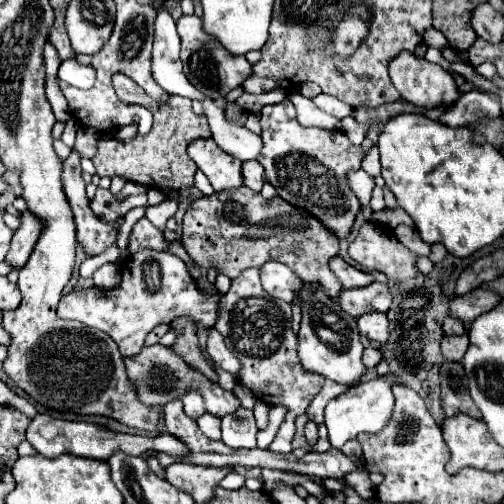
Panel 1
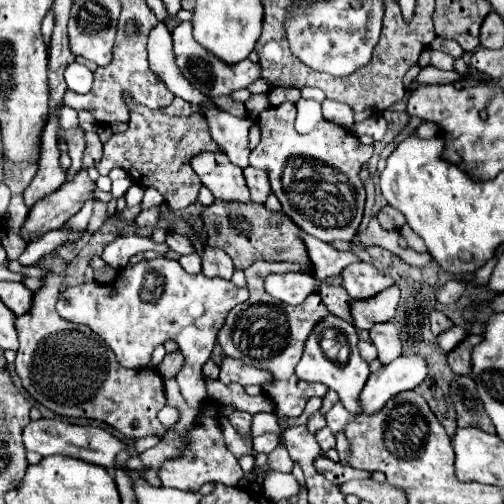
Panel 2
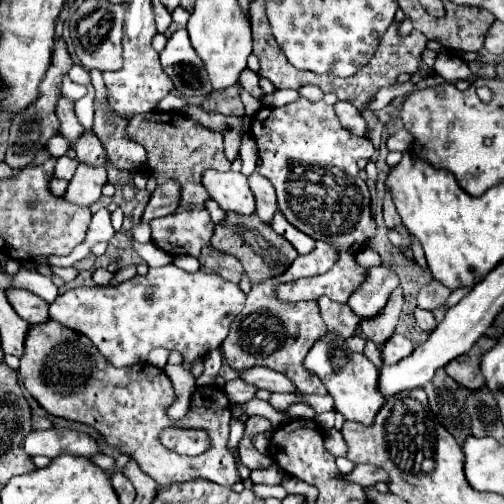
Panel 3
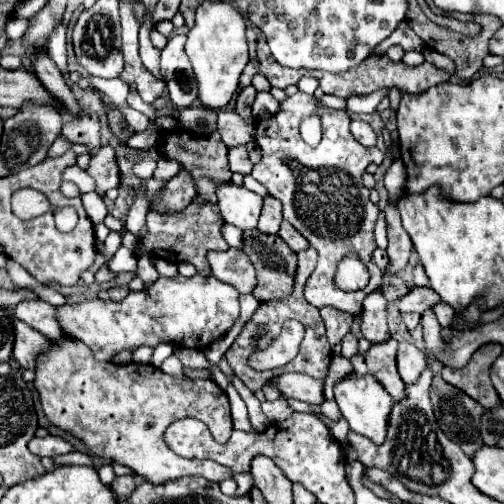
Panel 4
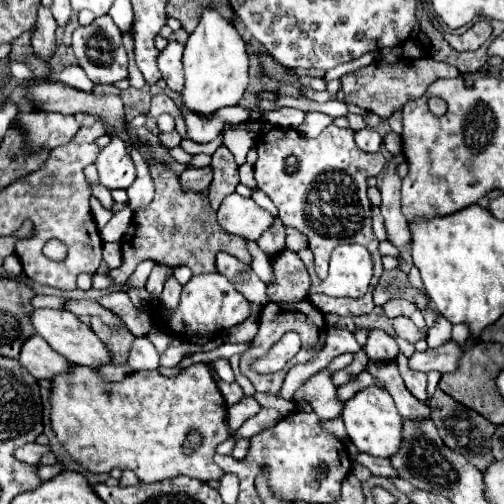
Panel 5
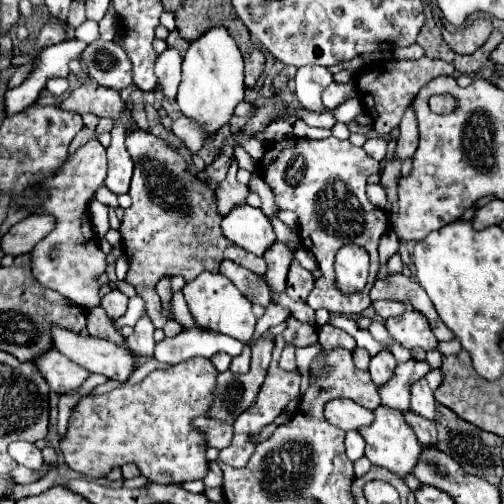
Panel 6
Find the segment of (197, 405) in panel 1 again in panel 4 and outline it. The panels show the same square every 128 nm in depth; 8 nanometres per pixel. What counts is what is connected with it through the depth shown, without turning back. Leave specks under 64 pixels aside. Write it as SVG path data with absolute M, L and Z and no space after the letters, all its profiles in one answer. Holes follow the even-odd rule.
M160 276L142 290L132 290L122 302L80 300L56 308L56 320L64 334L82 340L100 362L112 362L124 350L134 352L140 346L158 346L172 342L180 348L202 350L222 338L240 318L238 290L214 276Z

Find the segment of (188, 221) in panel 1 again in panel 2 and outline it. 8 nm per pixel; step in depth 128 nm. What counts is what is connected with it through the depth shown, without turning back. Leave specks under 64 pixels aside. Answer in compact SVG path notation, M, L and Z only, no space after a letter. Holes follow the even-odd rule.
M216 200L212 206L206 206L200 214L202 224L206 226L204 246L222 248L234 262L236 270L244 270L252 264L252 260L264 258L270 262L306 262L310 264L308 250L304 240L300 238L300 228L288 218L282 210L268 210L258 202L224 202ZM326 284L326 292L320 292L320 296L322 296L322 302L328 306L328 312L336 314L338 318L344 318L344 320L352 322L350 296L346 294L346 290L342 286Z

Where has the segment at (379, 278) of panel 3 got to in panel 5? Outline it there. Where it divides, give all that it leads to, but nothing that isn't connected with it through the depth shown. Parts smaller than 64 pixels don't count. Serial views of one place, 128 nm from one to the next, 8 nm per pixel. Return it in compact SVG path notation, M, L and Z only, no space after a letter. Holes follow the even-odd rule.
M398 154L394 160L388 164L380 192L382 192L382 216L384 216L384 226L388 234L388 242L392 242L398 250L402 250L406 244L410 244L410 232L406 226L406 218L400 208L400 178L396 174L396 166L404 162L404 156ZM370 328L368 330L368 342L366 342L364 350L370 356L370 360L376 360L376 362L394 360L398 356L396 340L380 328Z

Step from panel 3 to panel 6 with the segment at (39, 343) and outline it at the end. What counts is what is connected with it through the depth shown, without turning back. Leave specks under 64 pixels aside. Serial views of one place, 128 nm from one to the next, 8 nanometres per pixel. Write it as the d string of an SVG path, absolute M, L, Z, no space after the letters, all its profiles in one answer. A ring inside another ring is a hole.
M192 358L168 370L154 370L134 386L124 384L104 396L84 396L74 406L66 434L60 440L60 450L64 454L66 464L88 478L104 478L112 468L132 462L138 466L140 474L150 482L174 484L174 482L202 480L208 474L208 464L210 464L206 460L208 444L206 444L206 434L194 428L192 420L198 416L208 416L210 406L214 402L216 376L218 370L212 366L210 360Z

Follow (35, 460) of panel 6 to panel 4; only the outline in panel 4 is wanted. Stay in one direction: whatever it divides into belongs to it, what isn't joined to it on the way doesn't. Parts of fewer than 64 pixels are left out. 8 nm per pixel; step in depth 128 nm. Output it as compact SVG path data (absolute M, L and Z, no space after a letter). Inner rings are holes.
M48 434L48 436L44 436L44 438L34 436L34 438L28 442L28 448L30 448L32 454L36 454L36 456L40 456L40 458L42 458L42 456L56 458L56 456L60 456L60 454L68 454L68 452L74 450L74 446L72 446L68 440L64 440L64 438L60 438L60 436L52 436L52 434Z

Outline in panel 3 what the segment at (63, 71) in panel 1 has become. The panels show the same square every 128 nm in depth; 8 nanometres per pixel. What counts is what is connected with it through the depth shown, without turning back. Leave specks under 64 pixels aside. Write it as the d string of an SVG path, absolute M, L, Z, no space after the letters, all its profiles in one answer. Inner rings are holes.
M74 64L74 66L72 66L72 70L68 72L68 76L70 76L70 80L72 80L74 84L80 84L80 86L90 88L90 76L88 76L88 72L86 72L82 66Z

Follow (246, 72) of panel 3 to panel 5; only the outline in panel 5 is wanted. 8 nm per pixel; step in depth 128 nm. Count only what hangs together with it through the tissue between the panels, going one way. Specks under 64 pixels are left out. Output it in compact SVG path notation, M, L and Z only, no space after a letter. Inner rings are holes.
M274 108L270 112L260 112L264 122L270 122L272 126L286 126L286 128L298 128L304 120L304 112L296 108Z

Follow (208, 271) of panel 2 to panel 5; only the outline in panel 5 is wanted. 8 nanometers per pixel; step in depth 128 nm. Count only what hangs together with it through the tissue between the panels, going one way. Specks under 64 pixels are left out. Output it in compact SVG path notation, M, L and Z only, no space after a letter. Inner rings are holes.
M220 252L216 256L216 268L222 276L226 276L234 284L234 288L238 292L244 294L246 300L258 302L260 306L264 306L268 302L266 284L256 276L256 272L248 264L244 264L236 256Z

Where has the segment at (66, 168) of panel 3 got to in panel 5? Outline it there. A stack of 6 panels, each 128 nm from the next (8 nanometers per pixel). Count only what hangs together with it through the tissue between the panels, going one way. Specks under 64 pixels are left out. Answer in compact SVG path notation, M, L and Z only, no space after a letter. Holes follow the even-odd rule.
M90 184L90 192L92 196L96 196L104 208L112 208L112 196L110 196L110 190L106 190L102 184Z

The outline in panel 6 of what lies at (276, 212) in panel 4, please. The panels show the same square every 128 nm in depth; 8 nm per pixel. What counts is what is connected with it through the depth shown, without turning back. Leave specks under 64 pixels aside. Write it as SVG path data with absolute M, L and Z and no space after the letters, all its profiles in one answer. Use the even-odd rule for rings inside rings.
M278 240L272 244L272 248L264 252L264 260L268 264L268 270L266 270L268 284L278 292L284 290L292 258L294 258L294 252L288 248L288 244Z

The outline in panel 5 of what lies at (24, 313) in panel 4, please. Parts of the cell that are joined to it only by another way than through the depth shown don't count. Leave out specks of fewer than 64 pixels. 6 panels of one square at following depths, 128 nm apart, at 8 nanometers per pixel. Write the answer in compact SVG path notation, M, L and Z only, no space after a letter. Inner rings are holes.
M40 308L30 312L30 322L34 324L36 334L40 334L56 352L60 352L68 362L72 364L84 364L90 368L98 368L110 362L106 346L100 342L100 338L94 334L94 330L82 322L78 316L66 310L52 310L52 308Z

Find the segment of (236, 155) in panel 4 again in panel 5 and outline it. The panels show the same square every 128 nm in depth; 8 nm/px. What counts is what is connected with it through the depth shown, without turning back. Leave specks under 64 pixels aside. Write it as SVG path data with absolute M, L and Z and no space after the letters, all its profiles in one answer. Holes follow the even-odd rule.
M242 164L242 166L238 168L238 172L240 172L240 182L242 182L242 184L246 184L248 188L256 188L256 182L254 182L254 170L252 170L250 164Z

